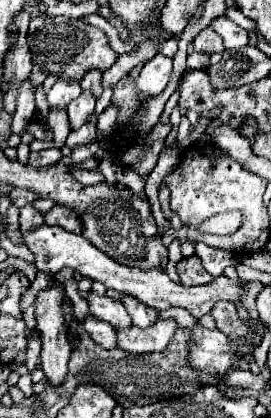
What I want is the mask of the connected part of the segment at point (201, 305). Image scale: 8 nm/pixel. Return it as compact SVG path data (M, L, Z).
M39 226L35 232L23 234L23 240L27 244L27 248L35 254L35 264L39 270L49 272L49 274L57 274L61 268L71 268L75 272L79 272L85 278L91 280L99 280L101 284L105 284L107 288L113 288L117 292L125 292L129 296L135 296L137 300L141 300L143 304L149 304L151 308L155 308L157 312L167 310L171 306L183 306L187 308L195 318L209 314L211 306L217 300L227 300L227 302L241 302L243 292L245 292L245 280L231 280L227 276L217 276L213 278L213 282L209 284L201 284L201 286L191 286L185 288L177 282L173 282L165 268L153 268L153 270L141 270L141 268L129 268L123 266L115 260L111 260L107 254L103 254L99 248L95 248L87 238L83 238L81 234L71 234L59 226Z

